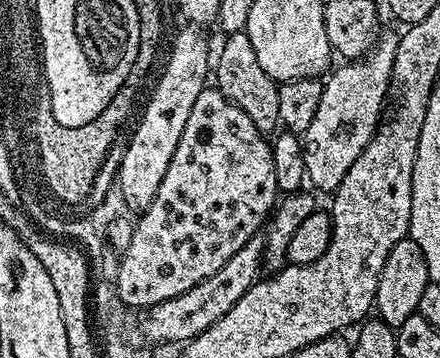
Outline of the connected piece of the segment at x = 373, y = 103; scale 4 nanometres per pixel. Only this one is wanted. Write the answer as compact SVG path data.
M383 32L365 57L347 60L325 78L320 107L316 107L312 127L301 134L304 171L307 182L311 186L314 184L315 190L323 189L326 195L333 194L340 187L344 175L348 175L348 167L352 167L352 163L360 159L360 151L368 147L377 133L388 105L390 77L397 46L398 37Z

